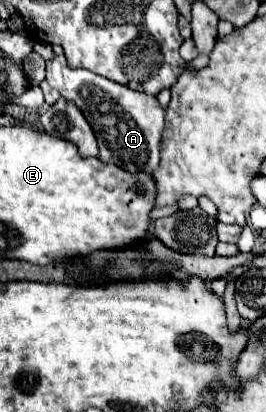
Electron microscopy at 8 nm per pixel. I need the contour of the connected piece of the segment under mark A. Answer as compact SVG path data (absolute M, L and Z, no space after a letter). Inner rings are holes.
M62 59L62 79L56 81L52 75L52 61L46 65L46 81L56 87L62 97L72 101L90 123L100 149L100 161L114 163L130 173L154 173L160 161L160 135L164 129L164 109L158 105L154 95L132 91L110 79L104 79L86 69L70 69Z

